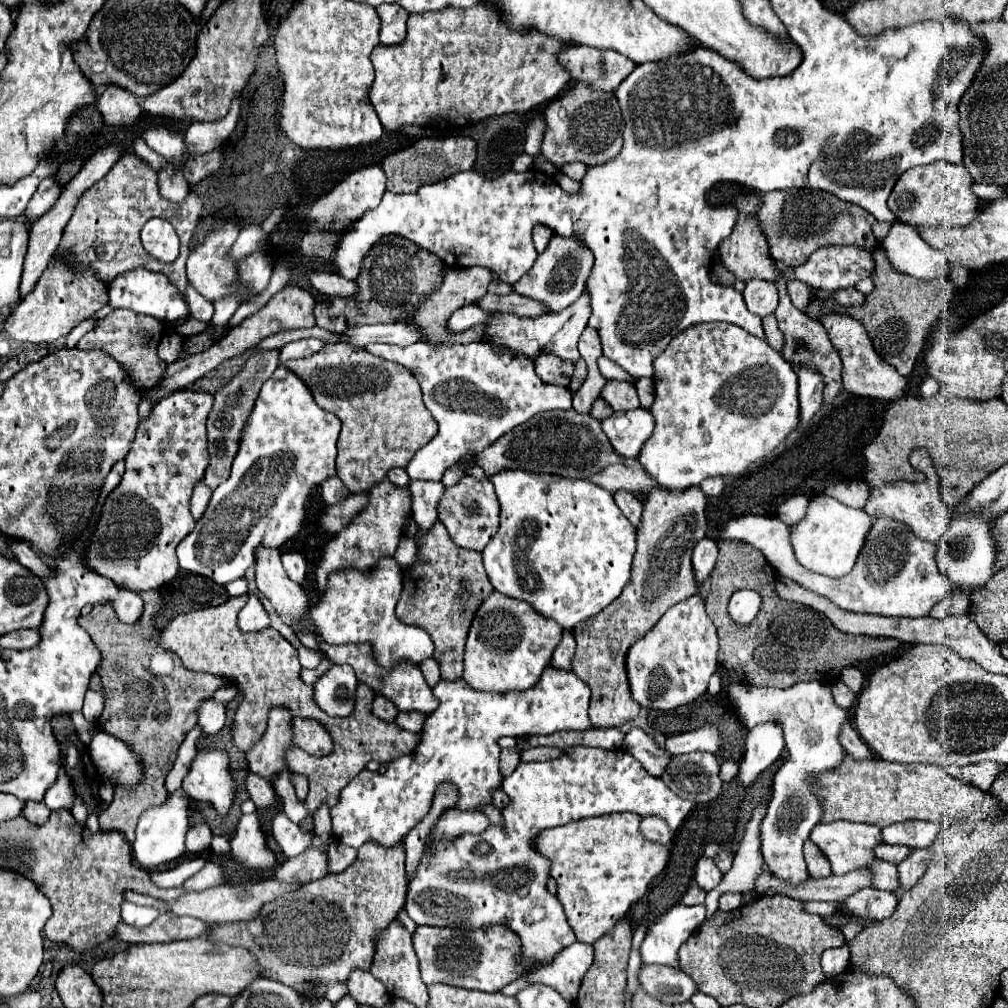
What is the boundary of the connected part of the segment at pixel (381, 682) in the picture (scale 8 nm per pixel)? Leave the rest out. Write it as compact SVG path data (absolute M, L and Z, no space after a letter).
M319 641L319 647L325 651L325 655L331 659L331 663L337 663L337 665L351 665L355 669L355 675L361 683L369 685L375 693L381 693L385 695L389 701L395 703L395 707L399 711L419 711L419 713L431 713L435 711L437 707L437 699L433 697L431 693L431 687L425 683L423 679L423 673L419 671L417 665L411 665L411 663L399 663L399 667L395 667L393 671L385 671L381 669L373 655L371 655L371 647L367 643L349 643L349 645L329 645L329 643L323 643Z

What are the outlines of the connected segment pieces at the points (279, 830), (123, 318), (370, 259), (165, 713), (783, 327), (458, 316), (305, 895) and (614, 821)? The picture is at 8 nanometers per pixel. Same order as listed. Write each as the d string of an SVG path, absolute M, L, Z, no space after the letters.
M279 811L273 817L273 827L271 827L271 835L277 841L281 853L291 859L301 855L305 849L311 847L311 839L315 835L313 827L309 831L305 831L299 823L293 823L291 819L287 819L287 815L283 811Z
M115 309L111 315L99 319L99 325L77 343L77 349L101 349L109 353L111 357L117 359L119 365L123 365L129 381L137 389L151 389L153 385L157 385L157 381L161 379L167 367L157 357L157 345L163 337L163 331L165 331L163 321L155 317L135 315L135 311L127 311L127 309Z
M385 237L371 249L363 263L361 275L357 277L357 301L331 297L329 303L317 303L317 325L333 333L343 333L345 329L363 323L401 323L407 313L419 305L419 299L441 287L441 267L443 263L433 253L413 247L411 241L403 237Z
M143 591L139 597L145 601L145 611L133 625L121 623L109 605L95 605L89 615L77 619L101 651L97 673L105 691L105 707L97 719L97 727L127 743L143 759L143 783L135 791L115 787L111 807L99 813L101 829L119 831L129 843L135 841L135 827L141 813L167 799L167 771L171 771L185 735L197 725L195 719L201 699L209 699L215 689L227 683L223 677L185 669L175 653L163 649L159 645L159 631L153 625L153 615L163 607L161 595L157 591Z
M783 281L777 283L777 289L779 289L779 307L775 309L775 317L779 321L779 331L783 333L783 341L785 341L785 345L781 349L781 355L791 365L805 365L805 367L809 367L813 371L821 371L821 375L823 375L823 405L831 405L835 401L835 397L841 393L841 389L843 389L839 353L831 345L825 327L821 327L819 321L809 319L803 311L799 311L791 303Z
M467 305L467 307L457 309L457 311L451 315L447 327L449 327L449 331L459 333L459 331L465 331L465 329L469 329L469 327L473 327L473 325L485 323L489 317L491 317L491 313L487 313L487 311L483 311L483 309L475 307L475 305Z
M367 843L343 873L329 873L323 879L301 885L291 895L265 903L263 911L251 921L213 923L207 939L251 951L263 967L263 977L283 985L345 983L353 969L369 971L375 953L375 935L391 919L397 919L405 905L405 893L405 847L387 849Z
M611 813L543 829L535 837L535 849L551 861L551 877L555 877L559 885L557 897L565 907L565 915L577 935L577 941L581 943L591 945L607 931L611 931L611 927L615 927L615 923L629 911L629 907L647 893L649 883L667 867L669 847L645 839L639 833L639 821L641 817L635 813Z

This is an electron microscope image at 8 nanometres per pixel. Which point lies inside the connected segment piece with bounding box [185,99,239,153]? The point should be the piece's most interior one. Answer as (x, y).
(201, 137)

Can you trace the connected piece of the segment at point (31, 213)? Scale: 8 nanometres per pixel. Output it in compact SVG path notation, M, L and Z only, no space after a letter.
M53 177L43 179L43 181L39 183L37 193L31 197L23 219L27 219L27 223L37 221L43 213L47 213L47 211L55 205L55 201L57 201L59 195L61 195L61 189L63 189L63 187L61 187Z

